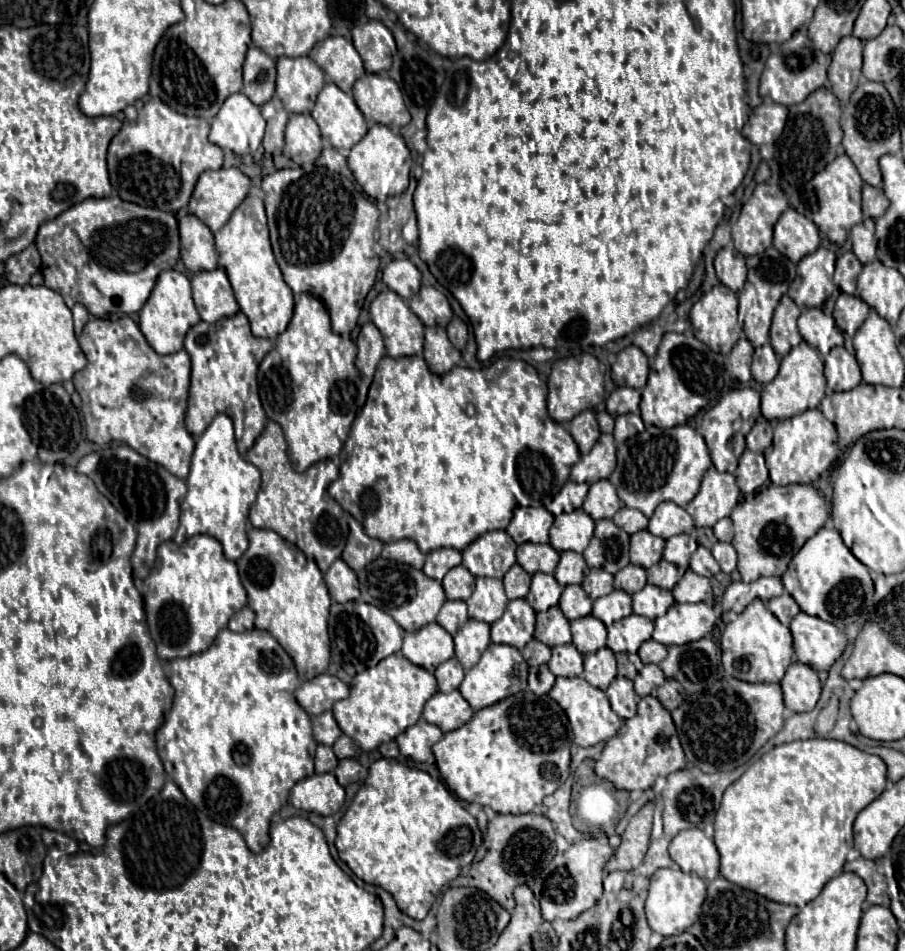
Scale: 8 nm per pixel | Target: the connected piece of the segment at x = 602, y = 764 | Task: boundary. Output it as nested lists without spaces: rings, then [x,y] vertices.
[[[645,696],[637,704],[635,718],[623,722],[623,728],[607,740],[601,758],[595,762],[595,772],[615,784],[619,790],[649,790],[659,776],[669,776],[687,764],[675,724],[669,710],[655,696]]]

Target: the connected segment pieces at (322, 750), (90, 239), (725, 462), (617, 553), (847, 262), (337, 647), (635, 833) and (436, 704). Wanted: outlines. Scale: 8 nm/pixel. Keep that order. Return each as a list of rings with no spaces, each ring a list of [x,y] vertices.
[[[319,744],[315,754],[315,772],[333,772],[337,768],[337,756],[329,746]]]
[[[119,196],[99,200],[87,198],[81,204],[71,206],[57,218],[43,222],[35,242],[43,262],[41,274],[45,278],[45,286],[59,292],[69,308],[79,302],[97,318],[103,312],[139,312],[147,302],[159,272],[173,268],[179,260],[179,230],[175,216],[157,208],[143,208],[125,202]]]
[[[753,388],[731,390],[715,406],[706,410],[702,422],[696,428],[697,432],[705,438],[713,466],[719,472],[735,472],[737,460],[739,460],[741,452],[745,450],[745,434],[753,428],[759,414],[761,414],[759,394]]]
[[[599,520],[583,558],[589,568],[605,568],[611,574],[617,574],[629,564],[629,534],[611,520]]]
[[[845,252],[843,256],[839,256],[835,264],[835,286],[845,294],[855,294],[861,268],[863,264],[857,260],[853,252]]]
[[[357,600],[357,602],[347,602],[331,604],[331,616],[329,616],[329,632],[333,634],[331,638],[331,650],[333,650],[333,660],[339,662],[347,674],[355,676],[357,672],[363,672],[365,668],[375,666],[379,660],[395,654],[401,650],[403,642],[403,628],[383,610]]]
[[[647,802],[629,822],[621,836],[621,846],[615,850],[613,858],[607,862],[605,870],[635,870],[649,848],[651,824],[653,824],[653,802]]]
[[[453,690],[449,694],[437,692],[427,700],[423,708],[423,718],[429,724],[439,726],[443,732],[451,732],[463,726],[465,722],[471,720],[471,716],[473,716],[473,710],[459,690]]]

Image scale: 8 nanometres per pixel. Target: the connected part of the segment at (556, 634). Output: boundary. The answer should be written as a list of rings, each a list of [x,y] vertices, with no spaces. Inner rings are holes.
[[[555,606],[547,612],[537,614],[537,626],[535,626],[535,638],[541,640],[547,646],[559,646],[571,642],[571,630],[569,620],[563,616],[563,612]]]

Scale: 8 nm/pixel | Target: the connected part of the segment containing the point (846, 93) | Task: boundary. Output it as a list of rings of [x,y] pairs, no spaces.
[[[845,36],[835,52],[829,66],[829,82],[839,100],[849,100],[861,78],[861,52],[863,42],[855,36]]]

